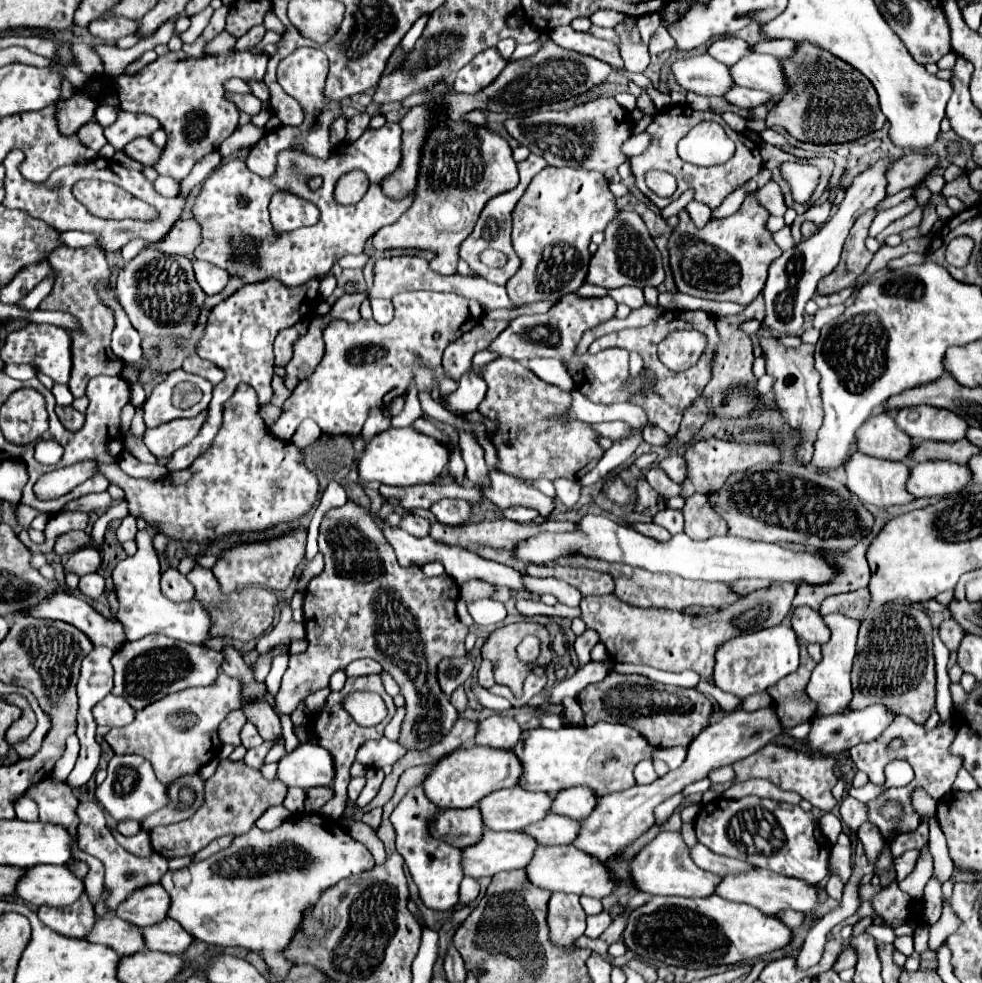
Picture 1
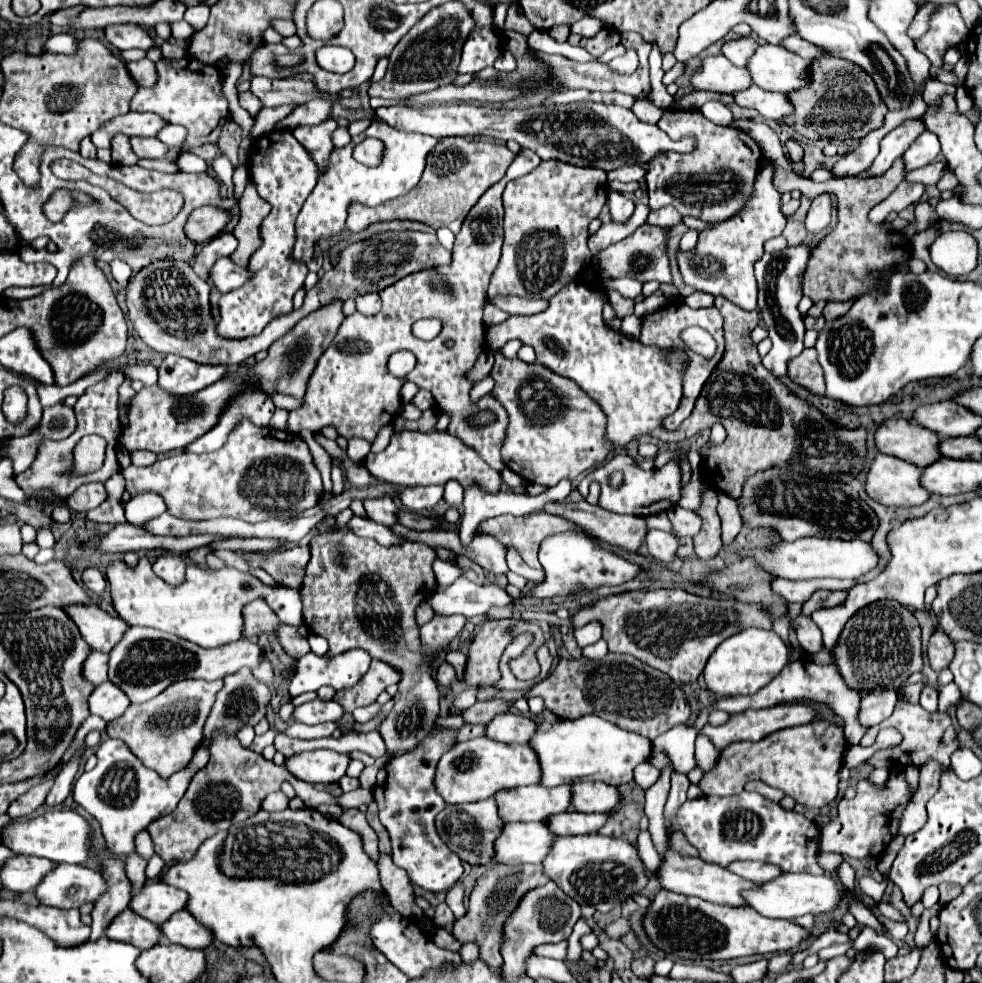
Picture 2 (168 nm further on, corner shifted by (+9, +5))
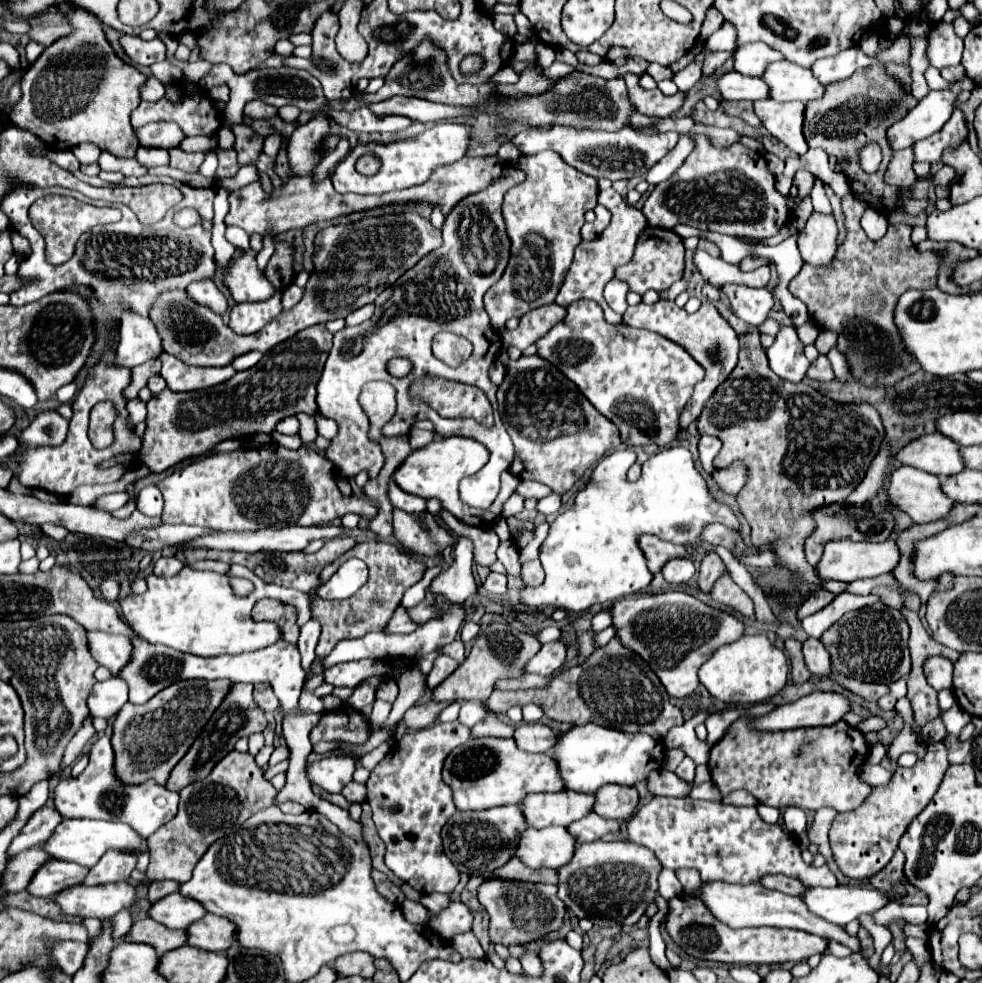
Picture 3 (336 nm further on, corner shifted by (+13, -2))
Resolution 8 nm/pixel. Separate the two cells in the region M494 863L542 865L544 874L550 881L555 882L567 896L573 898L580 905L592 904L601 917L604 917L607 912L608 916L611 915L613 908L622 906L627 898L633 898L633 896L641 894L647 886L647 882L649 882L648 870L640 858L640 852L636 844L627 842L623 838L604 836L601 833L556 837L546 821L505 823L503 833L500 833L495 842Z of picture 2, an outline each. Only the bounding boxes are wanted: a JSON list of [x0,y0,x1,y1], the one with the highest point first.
[[494,821,555,865],[542,833,649,917]]

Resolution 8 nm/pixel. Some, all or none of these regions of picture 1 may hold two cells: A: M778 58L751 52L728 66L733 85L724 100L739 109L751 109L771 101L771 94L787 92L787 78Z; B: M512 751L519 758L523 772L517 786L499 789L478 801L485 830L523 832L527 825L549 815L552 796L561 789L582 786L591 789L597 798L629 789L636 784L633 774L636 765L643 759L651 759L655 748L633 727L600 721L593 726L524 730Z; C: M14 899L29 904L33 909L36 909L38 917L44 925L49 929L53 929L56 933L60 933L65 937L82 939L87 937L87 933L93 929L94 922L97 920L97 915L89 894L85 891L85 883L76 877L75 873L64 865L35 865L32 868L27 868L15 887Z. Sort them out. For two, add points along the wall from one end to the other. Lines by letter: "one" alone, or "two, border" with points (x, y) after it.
A: two, border (733, 84), (765, 90), (770, 94)
B: two, border (517, 786), (519, 785), (528, 790), (547, 792), (551, 796)
C: two, border (84, 889), (77, 899), (64, 907), (43, 905), (36, 909)

